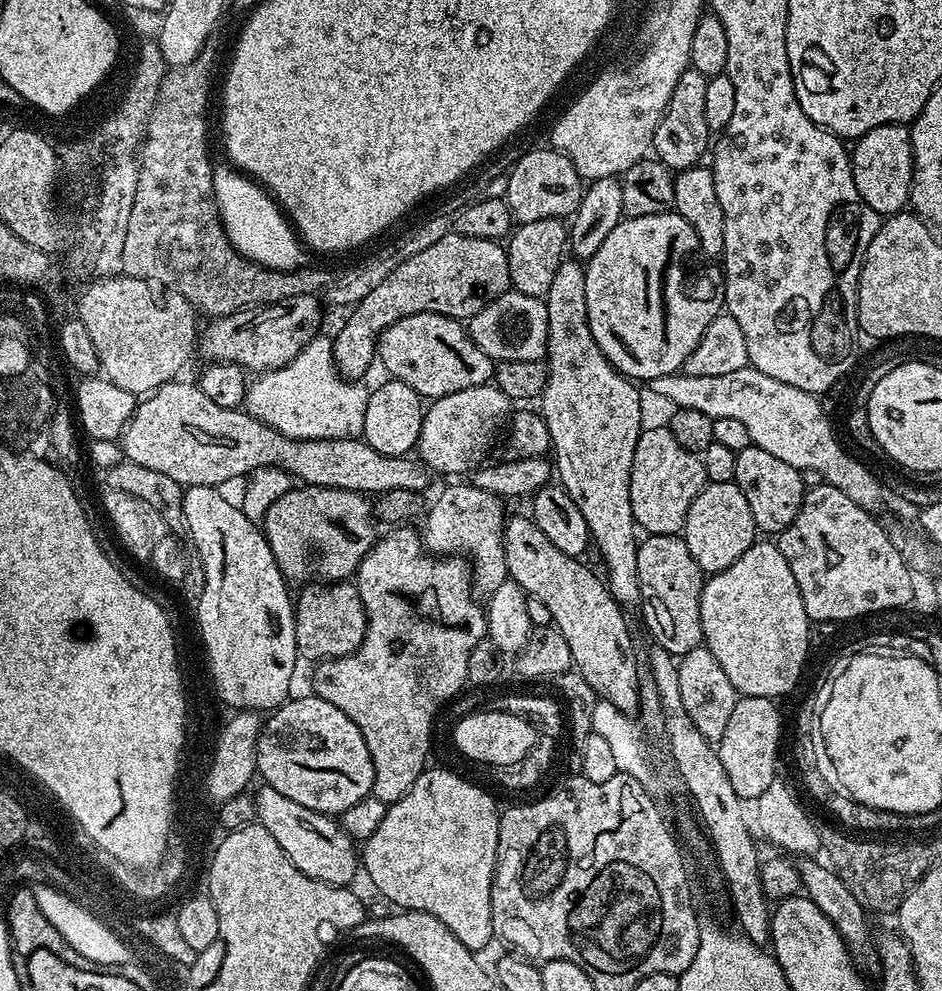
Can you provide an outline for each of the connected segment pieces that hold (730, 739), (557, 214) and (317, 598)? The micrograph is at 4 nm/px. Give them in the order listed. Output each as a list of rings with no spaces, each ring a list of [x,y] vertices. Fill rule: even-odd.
[[[740,696],[733,712],[722,733],[718,751],[722,758],[722,767],[726,770],[726,778],[730,778],[730,786],[734,786],[734,794],[738,794],[741,801],[755,802],[773,782],[778,779],[776,772],[776,755],[780,752],[780,712],[776,709],[777,701],[766,696]]]
[[[551,146],[532,148],[507,173],[508,189],[506,203],[517,225],[538,222],[546,218],[568,218],[584,197],[585,181],[574,166],[574,162],[564,152],[557,152]]]
[[[324,582],[319,586],[304,586],[294,600],[296,614],[296,655],[311,662],[348,656],[362,646],[368,615],[362,606],[355,583]]]

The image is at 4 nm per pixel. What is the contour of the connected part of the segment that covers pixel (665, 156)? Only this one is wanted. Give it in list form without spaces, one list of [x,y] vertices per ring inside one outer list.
[[[691,66],[682,74],[682,78],[678,78],[678,86],[674,86],[674,94],[668,103],[668,109],[664,111],[664,117],[658,122],[656,133],[652,139],[652,148],[654,149],[655,159],[661,160],[666,167],[671,168],[673,173],[684,171],[685,168],[695,168],[701,163],[700,160],[704,156],[704,151],[709,151],[710,133],[706,126],[706,86],[708,85],[708,77],[698,74],[698,70],[694,70]]]

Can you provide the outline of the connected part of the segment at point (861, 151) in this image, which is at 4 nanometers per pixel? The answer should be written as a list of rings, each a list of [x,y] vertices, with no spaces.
[[[883,124],[874,130],[870,130],[865,136],[855,141],[856,149],[853,147],[850,152],[852,162],[852,177],[858,194],[882,218],[896,215],[905,211],[912,194],[912,133],[903,124]]]

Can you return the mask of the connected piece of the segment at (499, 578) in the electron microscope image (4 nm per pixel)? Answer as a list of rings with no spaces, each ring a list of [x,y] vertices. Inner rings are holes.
[[[460,482],[449,483],[452,485],[433,504],[431,501],[430,507],[422,520],[422,525],[424,524],[424,528],[422,527],[422,543],[429,553],[439,554],[444,558],[451,557],[453,554],[464,554],[460,552],[469,552],[472,555],[470,571],[475,591],[477,593],[490,594],[494,590],[498,590],[498,586],[502,586],[504,580],[509,579],[506,554],[504,553],[505,501],[499,496],[478,494],[471,482],[456,483]]]

